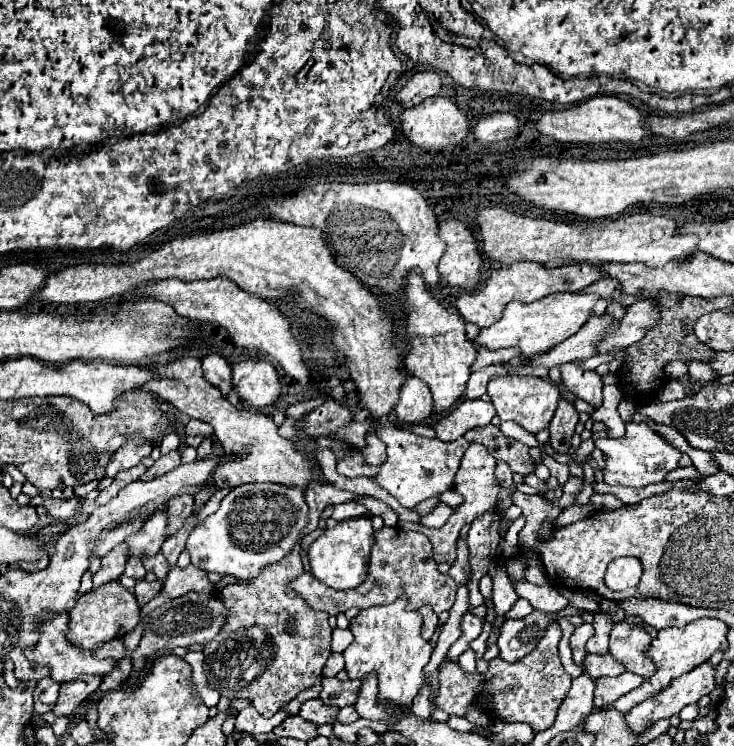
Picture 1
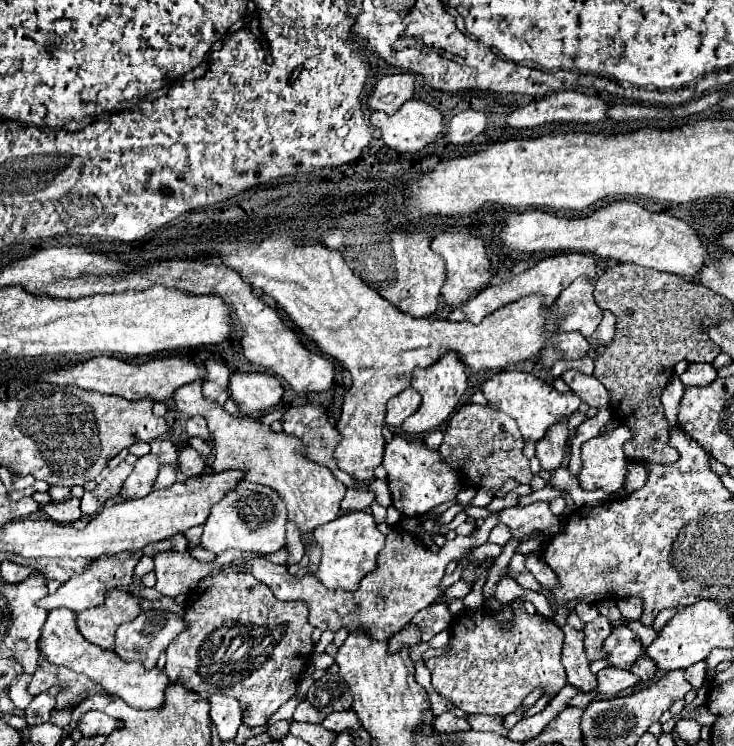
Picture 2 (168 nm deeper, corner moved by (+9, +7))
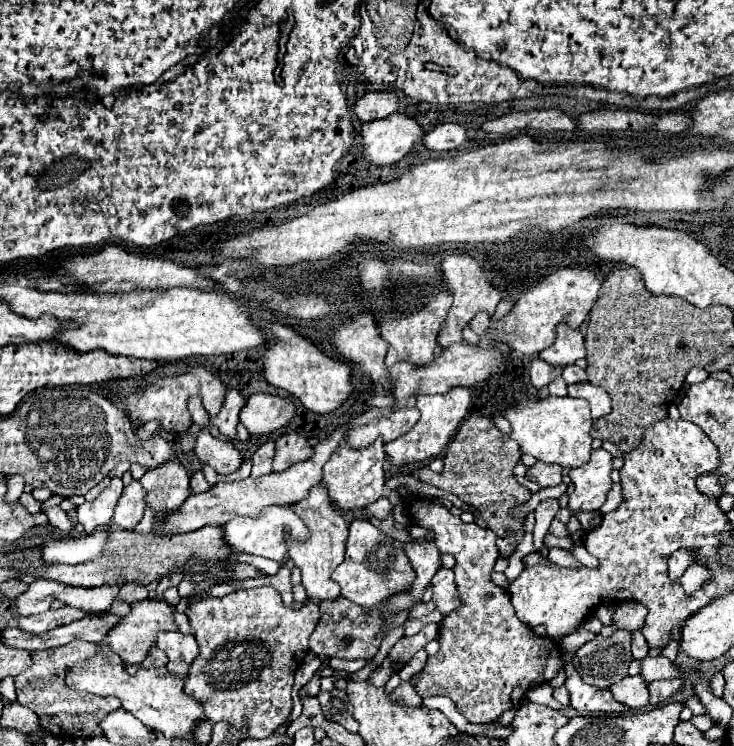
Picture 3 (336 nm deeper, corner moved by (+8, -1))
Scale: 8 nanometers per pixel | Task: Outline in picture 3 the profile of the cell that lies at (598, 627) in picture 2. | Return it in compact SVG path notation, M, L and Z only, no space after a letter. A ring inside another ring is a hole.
M618 629L612 637L596 635L584 643L572 663L588 685L608 689L616 679L626 677L632 659L630 633Z

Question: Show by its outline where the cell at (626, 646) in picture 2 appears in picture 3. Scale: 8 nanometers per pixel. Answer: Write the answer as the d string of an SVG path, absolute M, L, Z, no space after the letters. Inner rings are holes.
M644 657L640 661L640 677L644 681L656 681L656 679L672 679L672 677L682 677L680 667L674 667L666 657Z

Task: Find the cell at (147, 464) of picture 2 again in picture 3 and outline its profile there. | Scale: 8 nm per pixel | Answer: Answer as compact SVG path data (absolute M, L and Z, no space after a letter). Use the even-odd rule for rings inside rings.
M132 479L130 485L124 487L124 493L116 505L116 513L114 513L114 525L118 525L120 529L134 529L138 525L138 521L144 515L144 507L146 507L146 491L142 489L138 479Z

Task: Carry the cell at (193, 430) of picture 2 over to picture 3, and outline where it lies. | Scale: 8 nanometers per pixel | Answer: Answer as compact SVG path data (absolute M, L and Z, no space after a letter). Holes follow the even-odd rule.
M204 427L200 429L200 433L196 437L194 453L198 455L198 459L202 463L214 467L222 475L236 471L240 467L240 463L242 463L242 457L238 453L238 449L232 445L232 441L216 439Z

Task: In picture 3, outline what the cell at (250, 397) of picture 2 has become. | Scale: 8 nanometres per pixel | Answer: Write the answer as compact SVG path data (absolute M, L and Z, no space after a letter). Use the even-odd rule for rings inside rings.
M254 393L240 411L240 423L248 429L250 435L262 437L284 427L294 417L294 413L296 407L290 399L268 393Z

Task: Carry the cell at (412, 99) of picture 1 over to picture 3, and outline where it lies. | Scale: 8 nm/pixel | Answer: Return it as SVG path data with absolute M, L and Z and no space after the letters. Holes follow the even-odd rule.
M394 91L366 93L364 97L360 97L356 101L354 111L362 123L374 121L374 119L384 119L398 111L398 95Z

